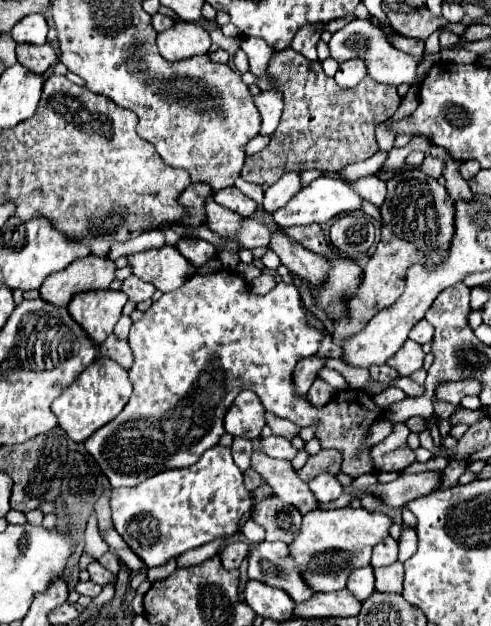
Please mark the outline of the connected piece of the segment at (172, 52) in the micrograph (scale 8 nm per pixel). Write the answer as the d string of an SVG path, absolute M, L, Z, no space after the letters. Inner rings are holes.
M175 22L167 32L157 34L159 54L169 60L185 60L195 54L205 54L211 46L209 32L195 22Z

